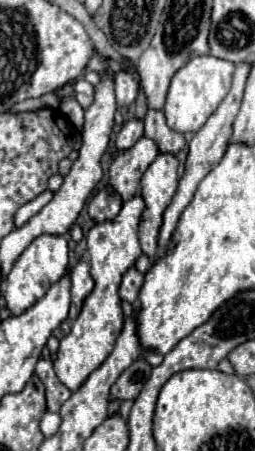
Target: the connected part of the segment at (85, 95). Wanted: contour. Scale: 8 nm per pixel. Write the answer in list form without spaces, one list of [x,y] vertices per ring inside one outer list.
[[[84,78],[76,80],[74,84],[74,90],[76,90],[76,100],[82,108],[88,108],[92,102],[94,102],[94,86],[88,84]]]

